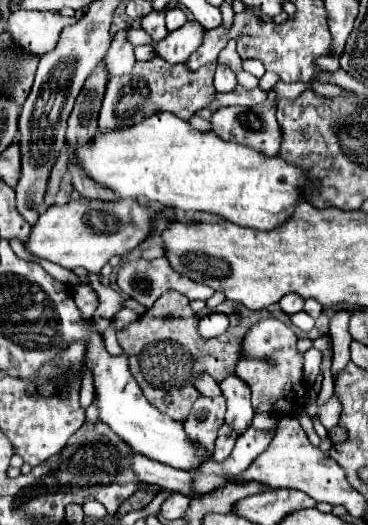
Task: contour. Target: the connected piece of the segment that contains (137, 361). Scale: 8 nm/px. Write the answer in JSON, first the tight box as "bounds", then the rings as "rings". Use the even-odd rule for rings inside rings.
{"bounds":[118,292,280,422],"rings":[[[178,292],[162,294],[152,308],[148,308],[138,320],[130,322],[118,332],[118,342],[124,352],[128,352],[132,374],[136,376],[136,382],[140,384],[144,396],[160,408],[160,412],[168,414],[176,422],[184,422],[188,418],[188,412],[192,410],[192,404],[200,396],[200,392],[194,388],[194,380],[200,374],[210,374],[216,382],[222,382],[226,376],[234,374],[236,368],[236,356],[240,354],[240,340],[244,338],[244,332],[248,328],[264,318],[264,316],[280,316],[280,306],[268,306],[262,310],[248,310],[242,304],[236,304],[232,300],[224,300],[220,306],[216,306],[216,312],[226,312],[230,316],[228,330],[218,336],[204,340],[198,330],[198,316],[190,308],[188,298]],[[166,316],[172,316],[172,322],[164,322]],[[164,398],[170,398],[166,402]]]}

